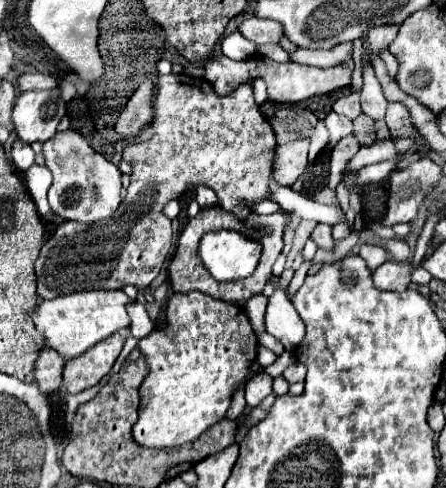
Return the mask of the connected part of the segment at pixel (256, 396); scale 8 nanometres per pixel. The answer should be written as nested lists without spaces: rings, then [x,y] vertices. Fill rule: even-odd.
[[[258,373],[248,381],[246,387],[246,403],[248,407],[256,407],[264,397],[272,393],[272,377],[268,373]]]

